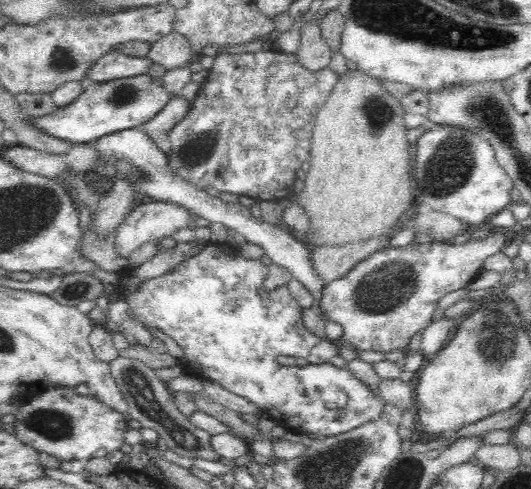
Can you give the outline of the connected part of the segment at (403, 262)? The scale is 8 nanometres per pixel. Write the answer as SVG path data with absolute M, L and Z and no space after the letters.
M494 233L483 239L470 239L461 245L450 241L416 244L405 247L388 246L371 254L366 260L359 262L344 278L327 283L320 308L329 320L344 327L342 344L360 350L375 350L390 353L396 349L405 349L416 334L422 334L434 321L432 317L438 300L450 292L466 288L483 270L484 262L490 256L503 251L507 241L504 235Z

